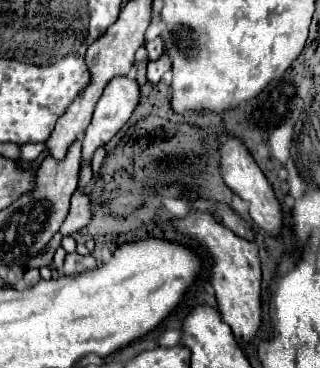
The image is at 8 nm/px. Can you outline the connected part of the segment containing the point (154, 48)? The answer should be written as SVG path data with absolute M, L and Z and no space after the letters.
M154 38L154 40L146 42L146 50L148 50L150 60L158 60L162 56L162 52L164 52L164 44L162 44L160 38Z

